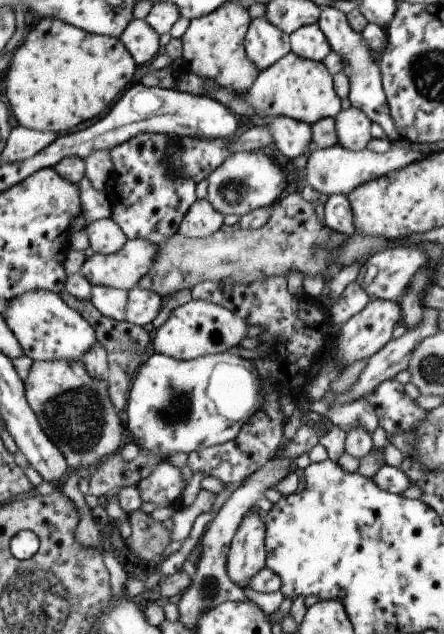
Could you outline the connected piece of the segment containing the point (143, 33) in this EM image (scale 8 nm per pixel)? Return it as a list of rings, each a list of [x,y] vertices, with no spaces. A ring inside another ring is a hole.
[[[131,19],[118,39],[139,66],[149,64],[159,52],[158,34],[144,19]]]

